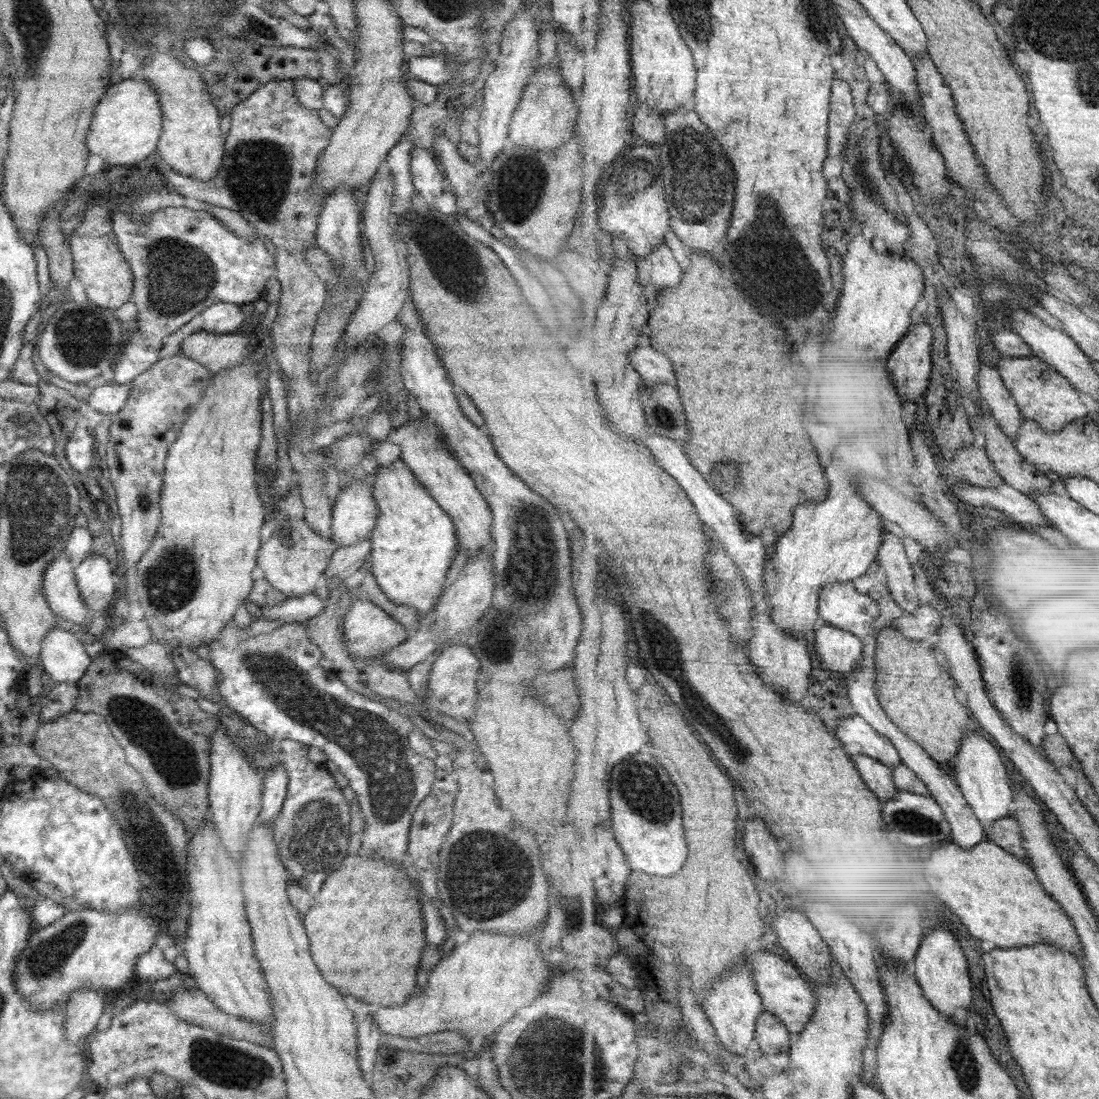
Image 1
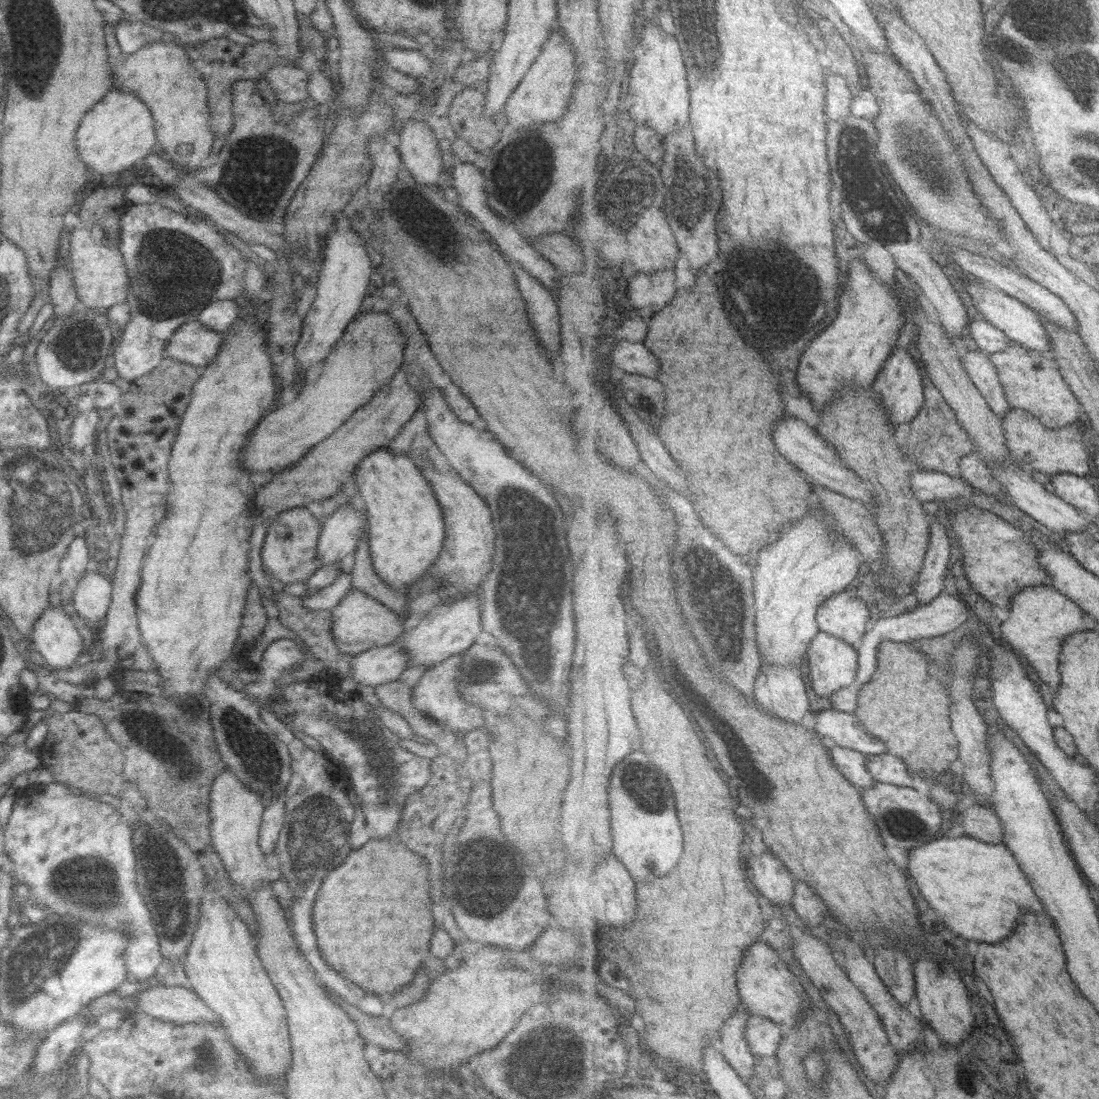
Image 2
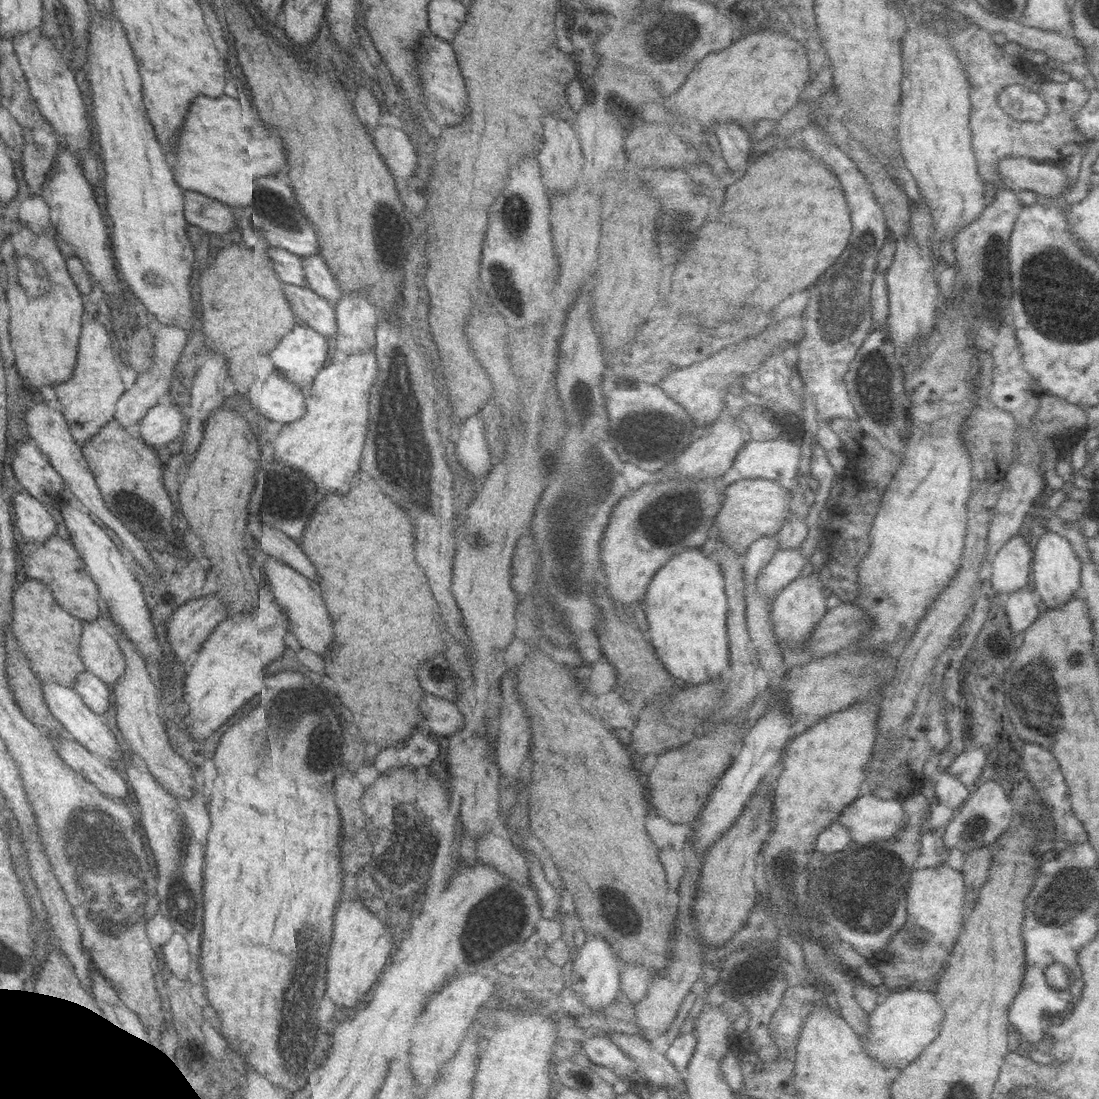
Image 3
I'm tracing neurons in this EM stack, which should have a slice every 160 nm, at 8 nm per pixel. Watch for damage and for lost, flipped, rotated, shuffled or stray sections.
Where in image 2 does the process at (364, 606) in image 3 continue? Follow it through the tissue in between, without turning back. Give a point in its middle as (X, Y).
(722, 399)

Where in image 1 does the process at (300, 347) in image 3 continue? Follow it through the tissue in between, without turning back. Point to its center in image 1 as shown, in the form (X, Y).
(839, 650)

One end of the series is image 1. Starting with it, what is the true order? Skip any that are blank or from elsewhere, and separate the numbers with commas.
1, 2, 3

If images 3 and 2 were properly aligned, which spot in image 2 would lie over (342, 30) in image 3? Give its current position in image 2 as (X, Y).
(856, 1005)

